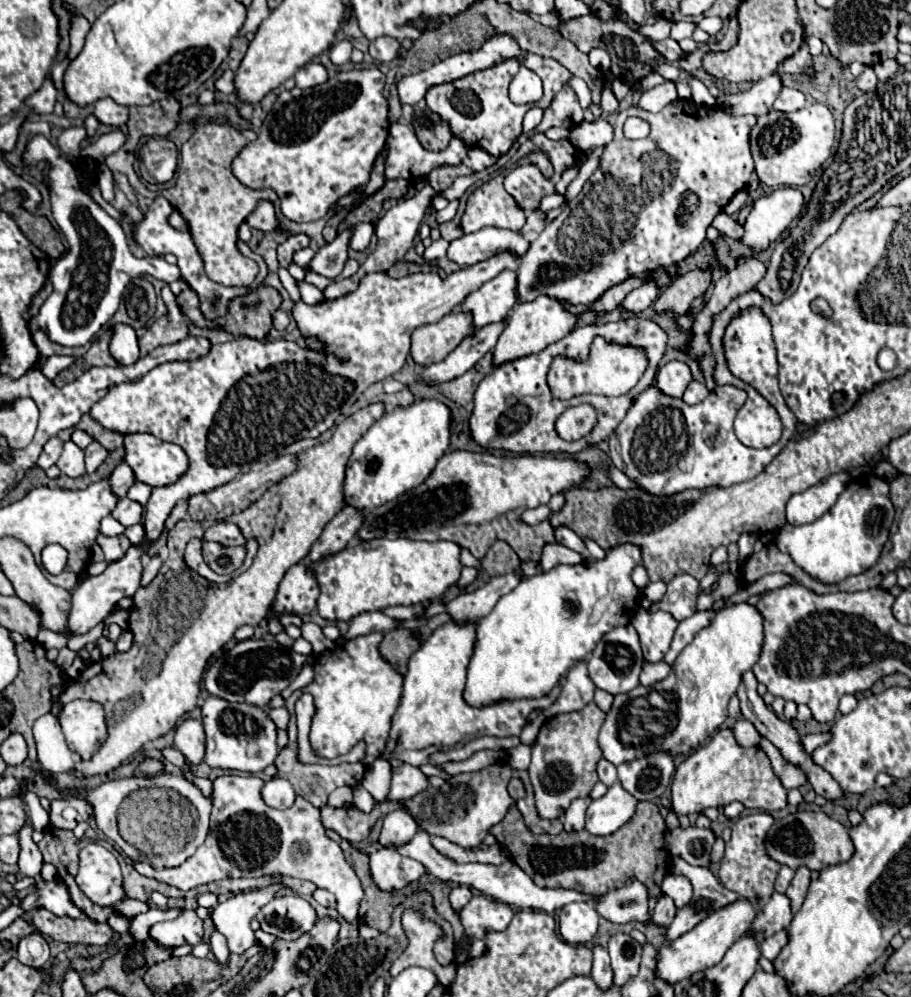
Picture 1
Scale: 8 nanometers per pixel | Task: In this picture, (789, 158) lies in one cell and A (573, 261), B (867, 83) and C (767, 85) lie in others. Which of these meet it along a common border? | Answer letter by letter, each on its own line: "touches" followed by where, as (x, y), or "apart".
A: touches (750, 146)
B: apart
C: touches (765, 113)

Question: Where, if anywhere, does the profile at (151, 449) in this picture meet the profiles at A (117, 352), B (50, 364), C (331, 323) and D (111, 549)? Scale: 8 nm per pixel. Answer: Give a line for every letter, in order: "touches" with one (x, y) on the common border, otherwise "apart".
A: apart
B: apart
C: touches (169, 442)
D: apart

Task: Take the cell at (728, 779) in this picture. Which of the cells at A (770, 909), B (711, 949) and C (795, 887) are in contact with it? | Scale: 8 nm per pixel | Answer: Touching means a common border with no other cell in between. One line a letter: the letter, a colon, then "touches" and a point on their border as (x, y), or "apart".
A: apart
B: apart
C: apart

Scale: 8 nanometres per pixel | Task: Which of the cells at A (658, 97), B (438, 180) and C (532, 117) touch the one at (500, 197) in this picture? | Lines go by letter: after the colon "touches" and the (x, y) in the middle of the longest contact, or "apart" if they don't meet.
A: apart
B: apart
C: apart

